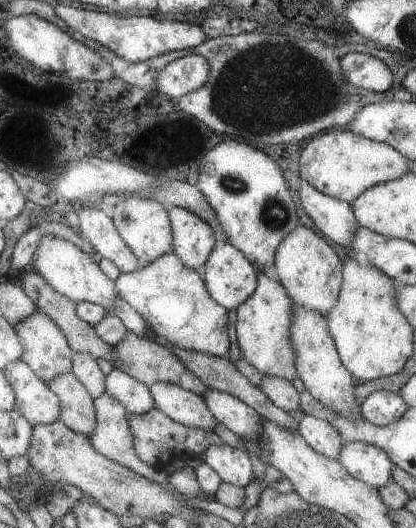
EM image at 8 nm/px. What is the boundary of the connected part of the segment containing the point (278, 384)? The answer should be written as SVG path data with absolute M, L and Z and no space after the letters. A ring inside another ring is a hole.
M264 374L260 376L257 387L280 410L287 413L299 412L299 415L301 415L300 404L298 404L299 393L292 387L291 381Z

